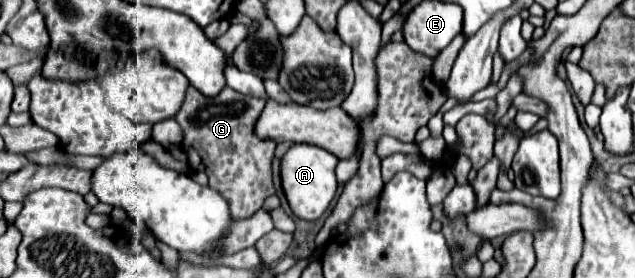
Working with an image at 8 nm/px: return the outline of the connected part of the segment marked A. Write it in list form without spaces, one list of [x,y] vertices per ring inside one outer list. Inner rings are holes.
[[[304,143],[304,145],[292,145],[288,149],[288,153],[282,157],[280,175],[282,175],[282,187],[286,199],[296,217],[306,221],[316,221],[328,209],[338,189],[338,179],[334,173],[336,165],[338,165],[338,157],[318,145]]]

